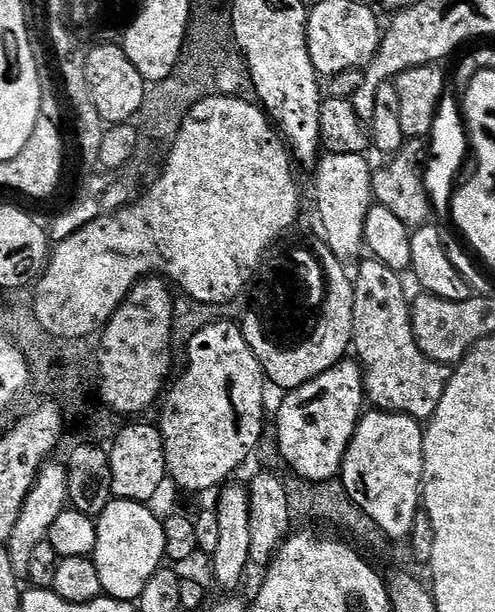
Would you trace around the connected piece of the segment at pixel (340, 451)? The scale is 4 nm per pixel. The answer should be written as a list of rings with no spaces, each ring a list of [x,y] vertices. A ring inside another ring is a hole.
[[[348,357],[336,367],[314,377],[283,396],[276,411],[275,447],[281,460],[288,462],[293,476],[305,483],[335,480],[341,474],[348,444],[360,422],[366,403],[362,368]]]

